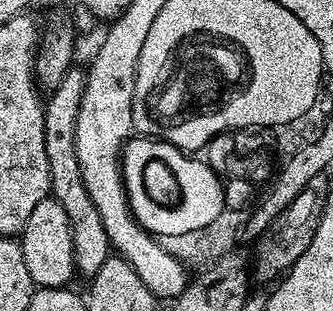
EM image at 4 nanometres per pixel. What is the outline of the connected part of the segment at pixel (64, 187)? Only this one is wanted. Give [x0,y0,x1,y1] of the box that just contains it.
[43,68,112,280]

